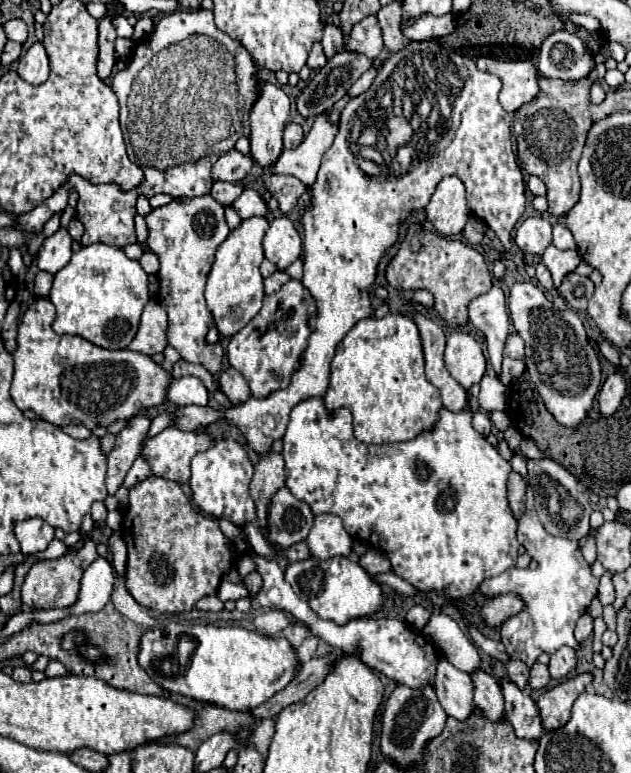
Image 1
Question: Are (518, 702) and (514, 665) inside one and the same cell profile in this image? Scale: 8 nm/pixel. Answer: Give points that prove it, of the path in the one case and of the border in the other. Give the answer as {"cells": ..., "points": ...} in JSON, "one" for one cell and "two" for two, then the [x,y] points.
{"cells":"two","points":[[506,675],[508,675],[508,677],[513,682],[515,682],[515,684],[519,686],[521,690],[527,691]]}

